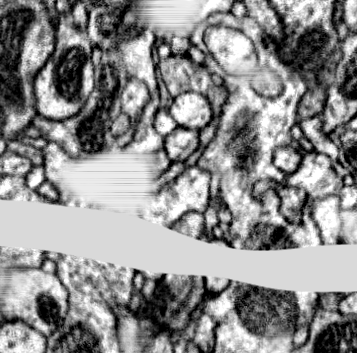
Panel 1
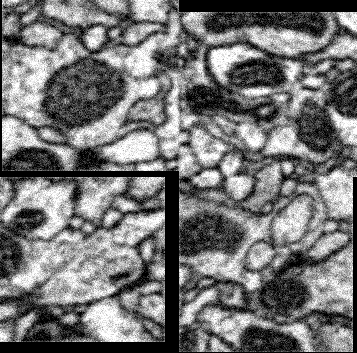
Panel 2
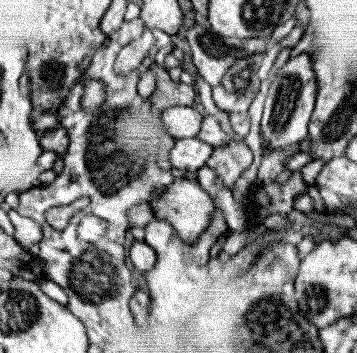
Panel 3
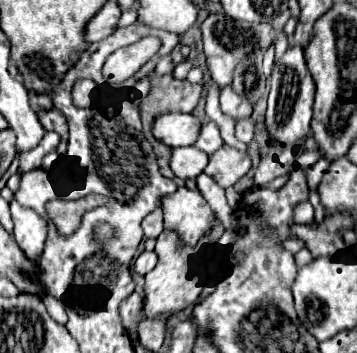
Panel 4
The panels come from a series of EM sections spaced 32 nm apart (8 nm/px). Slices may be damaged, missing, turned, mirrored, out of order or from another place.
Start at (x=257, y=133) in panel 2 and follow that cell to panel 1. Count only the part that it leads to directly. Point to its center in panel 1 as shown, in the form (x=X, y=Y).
(x=136, y=96)

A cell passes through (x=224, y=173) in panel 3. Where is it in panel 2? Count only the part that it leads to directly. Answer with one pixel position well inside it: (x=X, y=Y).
(x=208, y=150)

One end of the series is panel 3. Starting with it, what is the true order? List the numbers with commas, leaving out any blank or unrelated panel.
3, 4, 2, 1

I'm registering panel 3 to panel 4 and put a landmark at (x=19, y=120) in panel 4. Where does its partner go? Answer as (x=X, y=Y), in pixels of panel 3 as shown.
(x=17, y=140)

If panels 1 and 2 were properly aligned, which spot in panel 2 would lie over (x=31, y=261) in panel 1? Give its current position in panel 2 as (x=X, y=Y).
(x=81, y=204)

